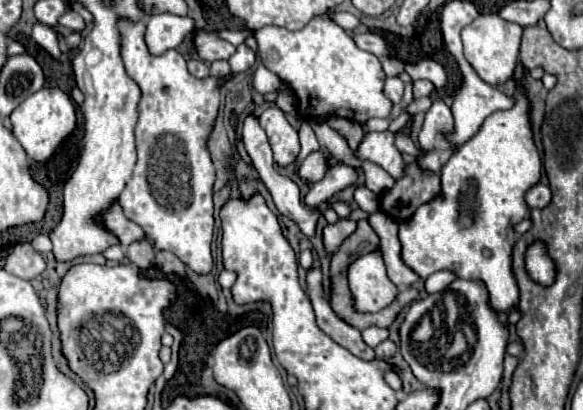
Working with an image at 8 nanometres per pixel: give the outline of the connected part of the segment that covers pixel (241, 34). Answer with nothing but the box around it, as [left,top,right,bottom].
[219,29,255,45]

